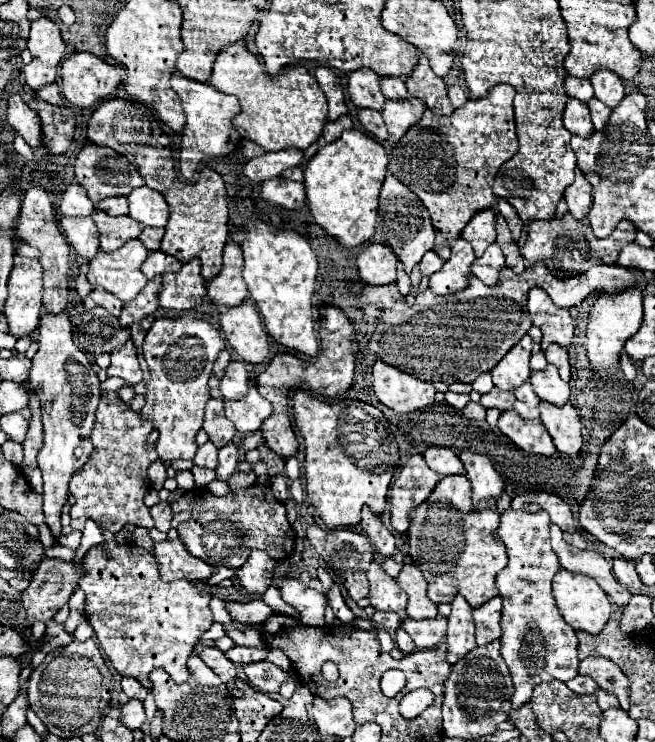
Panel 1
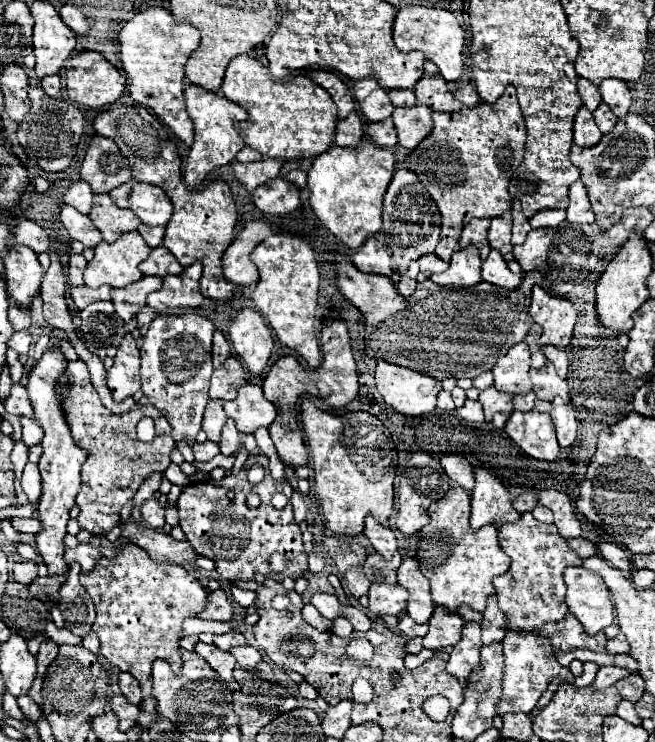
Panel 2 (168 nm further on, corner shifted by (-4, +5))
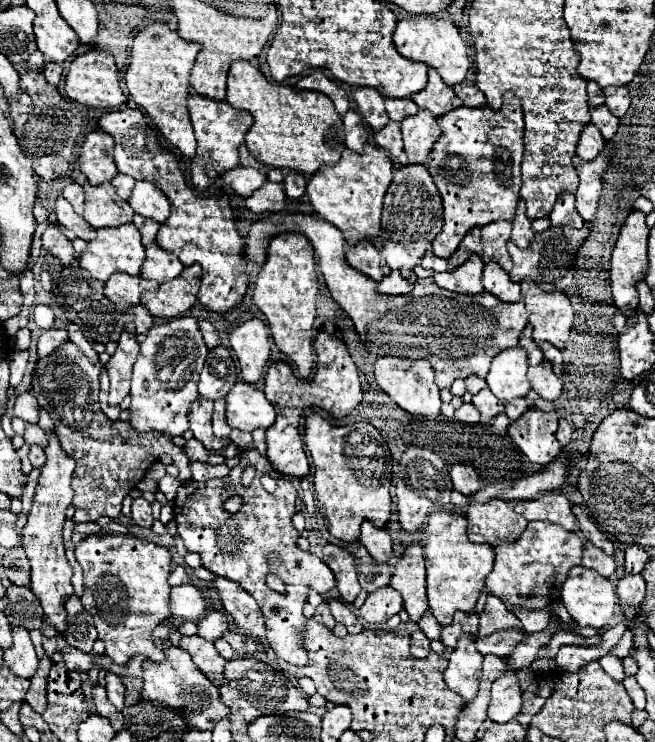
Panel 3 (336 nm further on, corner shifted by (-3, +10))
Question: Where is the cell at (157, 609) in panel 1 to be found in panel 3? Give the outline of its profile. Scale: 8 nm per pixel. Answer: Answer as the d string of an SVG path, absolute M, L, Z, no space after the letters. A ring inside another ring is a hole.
M94 534L76 546L76 560L84 572L82 604L92 612L98 638L106 644L104 654L116 664L128 664L136 654L144 654L150 660L164 660L166 654L156 648L152 632L172 616L168 584L172 556L168 548L134 536Z

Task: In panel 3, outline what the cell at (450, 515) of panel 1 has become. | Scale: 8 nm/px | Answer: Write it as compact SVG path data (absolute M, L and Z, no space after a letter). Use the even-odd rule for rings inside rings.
M442 508L428 516L422 532L422 548L426 558L426 580L428 580L428 606L438 624L446 626L452 622L456 610L474 612L476 602L484 590L484 580L494 566L494 546L474 544L466 536L466 516L456 508Z

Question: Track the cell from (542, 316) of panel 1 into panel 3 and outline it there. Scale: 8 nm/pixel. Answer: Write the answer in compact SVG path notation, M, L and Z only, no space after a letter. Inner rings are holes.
M522 282L522 298L534 326L534 342L550 342L564 348L574 326L574 308L564 292L542 292L534 282Z

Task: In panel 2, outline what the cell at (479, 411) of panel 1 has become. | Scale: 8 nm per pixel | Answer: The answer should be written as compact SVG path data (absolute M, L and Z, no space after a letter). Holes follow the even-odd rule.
M467 399L467 401L465 401L465 405L459 409L459 415L461 415L465 421L483 423L483 407L481 407L477 401Z

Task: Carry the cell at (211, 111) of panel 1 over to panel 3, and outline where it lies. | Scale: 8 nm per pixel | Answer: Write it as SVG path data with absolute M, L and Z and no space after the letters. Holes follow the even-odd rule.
M200 94L188 96L188 112L190 112L194 134L198 140L190 174L192 174L194 188L202 192L214 182L216 176L238 166L238 146L244 142L246 130L252 126L252 116L248 112L232 108L226 100L210 100Z

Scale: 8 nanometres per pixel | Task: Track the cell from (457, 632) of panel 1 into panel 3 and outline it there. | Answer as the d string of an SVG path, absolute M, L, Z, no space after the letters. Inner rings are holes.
M470 634L458 638L456 648L450 652L448 668L444 670L446 684L460 694L466 702L476 698L482 678L482 654L476 650L476 640Z

